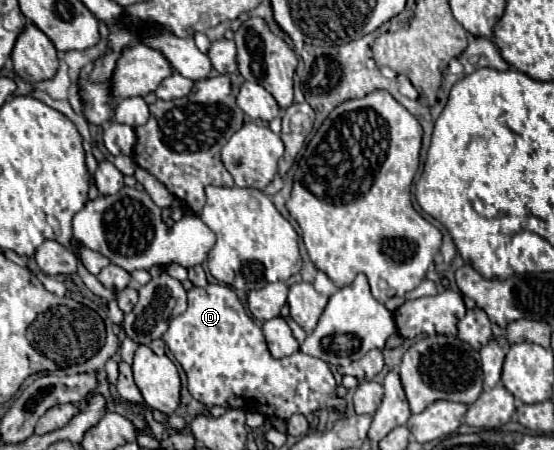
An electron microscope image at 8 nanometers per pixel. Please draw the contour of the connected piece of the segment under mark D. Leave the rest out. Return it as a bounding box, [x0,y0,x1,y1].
[162,285,344,419]

